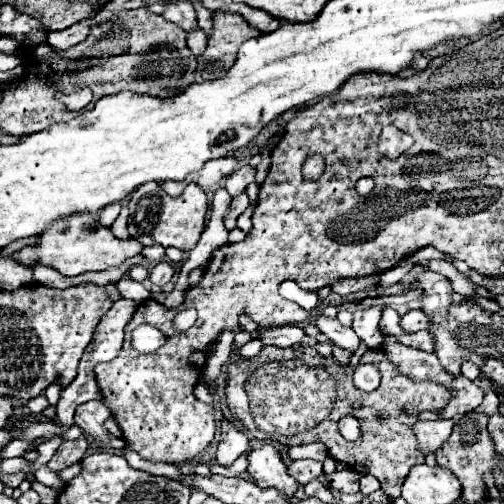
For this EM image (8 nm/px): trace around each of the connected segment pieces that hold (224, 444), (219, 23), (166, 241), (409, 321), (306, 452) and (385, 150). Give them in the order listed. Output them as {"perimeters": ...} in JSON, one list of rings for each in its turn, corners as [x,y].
{"perimeters":[[[[223,418],[221,420],[221,442],[219,442],[219,450],[217,450],[217,462],[221,466],[229,466],[233,464],[233,460],[237,460],[243,452],[247,452],[249,440],[245,436],[245,432],[241,432],[233,420]]],[[[217,10],[213,12],[211,20],[215,26],[207,38],[205,50],[197,56],[197,72],[203,80],[223,74],[235,62],[239,46],[261,34],[259,30],[251,28],[241,14]]],[[[153,180],[137,188],[129,198],[129,234],[145,246],[161,244],[165,248],[175,246],[179,250],[191,250],[205,228],[207,208],[207,194],[197,184],[189,184],[181,196],[173,198],[165,194],[159,182]]],[[[409,310],[405,316],[401,316],[401,328],[405,332],[417,332],[429,328],[429,318],[421,310]]],[[[307,444],[307,446],[291,446],[289,456],[293,460],[297,460],[297,458],[315,458],[319,462],[325,462],[325,458],[329,454],[327,454],[327,448],[323,444]]],[[[385,126],[379,134],[379,152],[387,158],[387,160],[397,160],[411,144],[413,138],[409,134],[405,134],[403,130],[395,128],[395,126]]]]}

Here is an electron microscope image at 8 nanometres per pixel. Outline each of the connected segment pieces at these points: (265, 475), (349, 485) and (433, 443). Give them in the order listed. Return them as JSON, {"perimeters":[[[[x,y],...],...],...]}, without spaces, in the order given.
{"perimeters":[[[[263,444],[261,448],[247,452],[247,460],[247,472],[261,488],[275,486],[289,498],[295,494],[299,484],[287,474],[287,466],[283,464],[281,452],[277,448],[273,448],[271,444]]],[[[345,468],[341,472],[335,472],[333,476],[327,476],[327,484],[329,488],[339,490],[341,494],[357,494],[357,472]]],[[[419,420],[411,430],[417,436],[419,452],[435,452],[451,434],[453,420]]]]}

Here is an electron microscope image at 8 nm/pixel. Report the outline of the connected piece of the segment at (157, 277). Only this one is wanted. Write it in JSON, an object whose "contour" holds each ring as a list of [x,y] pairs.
{"contour":[[[157,262],[151,272],[149,272],[149,282],[157,284],[157,286],[165,286],[173,276],[173,266],[169,262]]]}

